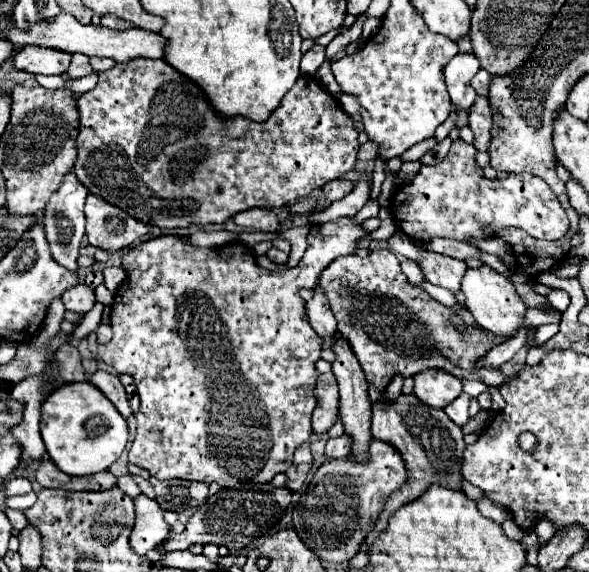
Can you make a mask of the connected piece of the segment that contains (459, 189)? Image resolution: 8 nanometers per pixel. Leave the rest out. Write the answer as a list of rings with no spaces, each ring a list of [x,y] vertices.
[[[462,139],[454,141],[448,155],[436,163],[436,165],[422,165],[420,171],[414,175],[412,181],[400,185],[400,191],[394,193],[390,199],[390,213],[398,225],[398,229],[408,235],[414,241],[428,241],[434,237],[446,237],[446,239],[456,239],[470,243],[474,239],[484,239],[484,237],[494,237],[498,231],[506,227],[520,227],[532,237],[540,239],[560,239],[568,231],[568,217],[566,211],[562,209],[558,197],[554,191],[540,179],[530,173],[510,175],[508,179],[486,179],[482,169],[474,161],[476,149],[474,145],[464,143]]]

